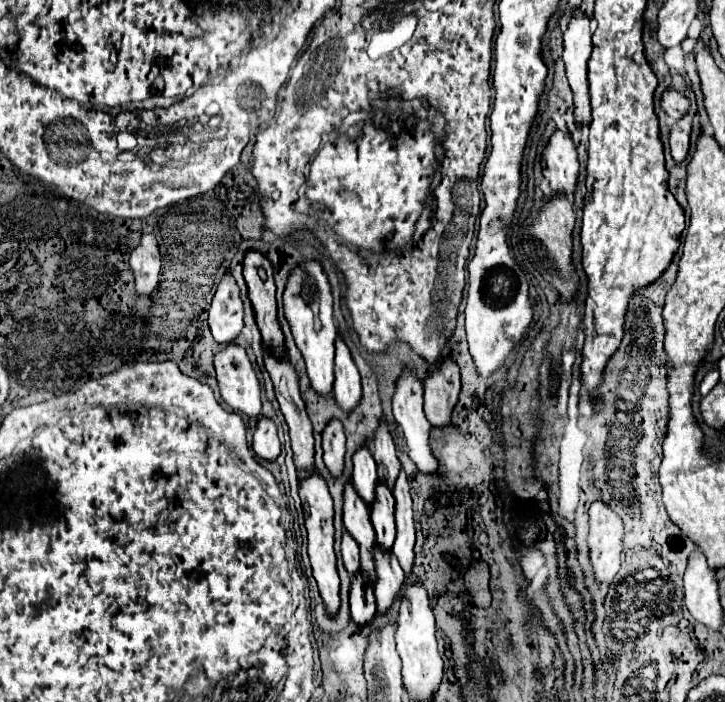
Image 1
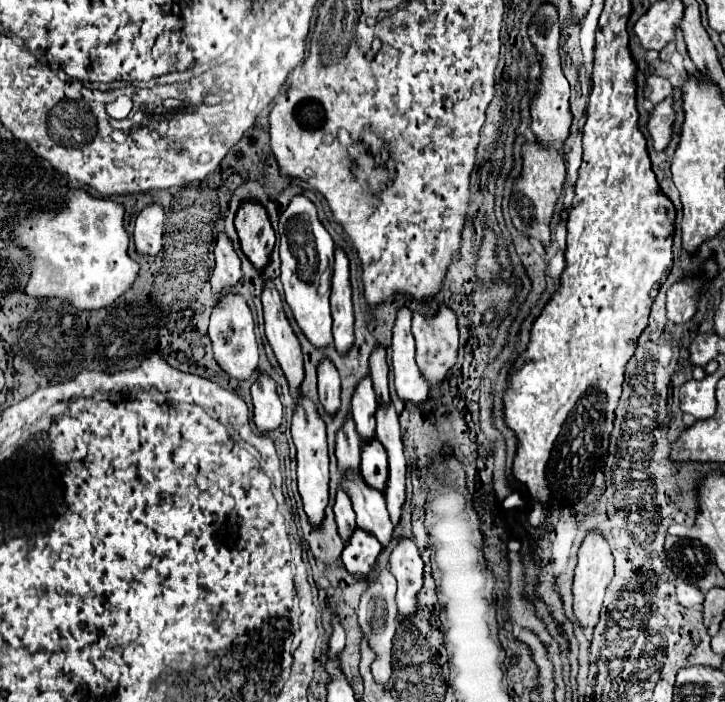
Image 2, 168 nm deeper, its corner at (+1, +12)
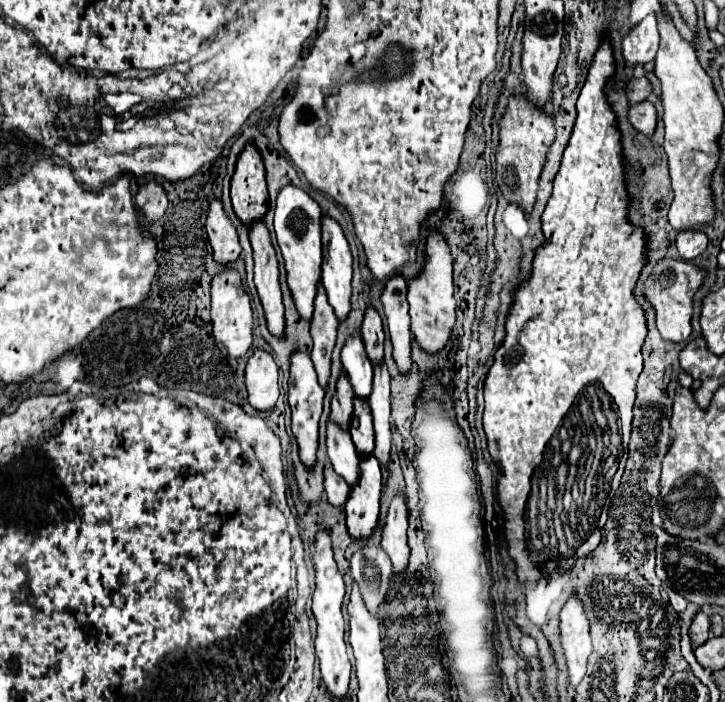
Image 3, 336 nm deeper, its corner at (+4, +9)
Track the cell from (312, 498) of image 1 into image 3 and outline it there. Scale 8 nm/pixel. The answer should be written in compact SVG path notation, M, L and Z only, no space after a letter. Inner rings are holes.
M295 353L291 357L291 377L289 377L289 405L291 405L291 429L299 445L299 459L305 469L313 471L317 465L317 447L319 447L319 417L323 411L325 391L317 383L317 375L311 363L311 357L305 353Z

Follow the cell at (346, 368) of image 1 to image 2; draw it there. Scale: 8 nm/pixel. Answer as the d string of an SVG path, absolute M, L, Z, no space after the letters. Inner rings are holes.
M334 246L334 274L332 274L332 336L338 352L346 352L354 342L354 306L350 286L350 262L340 246Z

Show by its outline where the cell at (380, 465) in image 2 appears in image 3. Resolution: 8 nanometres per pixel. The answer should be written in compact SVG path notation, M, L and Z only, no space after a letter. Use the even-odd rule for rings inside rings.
M355 399L353 405L355 405L355 411L353 411L353 417L351 417L349 433L351 433L353 443L357 447L357 455L359 457L373 455L375 433L373 433L373 421L371 421L369 405L363 403L363 401L359 401L359 399Z

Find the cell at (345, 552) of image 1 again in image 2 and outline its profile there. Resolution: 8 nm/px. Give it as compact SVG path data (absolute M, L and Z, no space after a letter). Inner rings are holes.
M340 488L336 492L336 500L334 500L334 514L336 514L336 524L338 524L342 540L348 540L350 532L354 532L356 520L354 520L354 510L352 510L350 498Z

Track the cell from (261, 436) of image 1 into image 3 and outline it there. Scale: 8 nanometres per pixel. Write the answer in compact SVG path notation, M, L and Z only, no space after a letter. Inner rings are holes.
M255 351L245 367L245 385L249 391L249 403L257 411L271 411L279 399L277 365L265 351Z

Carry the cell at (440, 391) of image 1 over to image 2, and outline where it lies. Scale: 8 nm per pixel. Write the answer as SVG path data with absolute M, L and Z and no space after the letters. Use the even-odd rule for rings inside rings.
M442 304L432 318L424 318L424 314L414 312L412 334L416 338L416 362L418 362L418 368L422 370L422 374L426 376L430 386L440 384L442 378L448 374L448 370L456 364L456 354L458 354L456 322L458 322L456 312L446 304Z

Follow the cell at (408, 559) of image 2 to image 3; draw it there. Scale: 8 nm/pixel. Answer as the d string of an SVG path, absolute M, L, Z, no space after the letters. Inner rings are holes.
M399 495L391 501L391 507L387 511L381 547L389 555L395 575L401 575L409 565L411 549L407 543L407 505Z

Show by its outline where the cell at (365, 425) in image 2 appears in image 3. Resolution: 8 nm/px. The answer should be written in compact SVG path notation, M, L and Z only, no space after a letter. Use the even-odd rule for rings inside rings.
M351 337L341 353L341 363L347 371L347 377L351 379L351 387L353 387L353 395L357 399L367 401L371 395L371 375L373 375L373 367L371 361L367 359L365 347L361 337Z

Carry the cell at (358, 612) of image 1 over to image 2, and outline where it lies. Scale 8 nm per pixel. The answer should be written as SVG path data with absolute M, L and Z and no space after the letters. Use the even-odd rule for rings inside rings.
M354 528L352 536L344 544L342 562L350 574L366 576L370 574L370 570L374 570L380 552L382 552L382 544L374 534L362 528Z

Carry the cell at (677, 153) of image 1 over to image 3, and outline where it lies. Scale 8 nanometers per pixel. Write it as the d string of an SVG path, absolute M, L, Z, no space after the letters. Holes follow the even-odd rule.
M643 101L643 103L635 105L635 107L631 107L629 109L629 121L637 131L651 137L655 133L655 123L657 123L655 105L651 101Z

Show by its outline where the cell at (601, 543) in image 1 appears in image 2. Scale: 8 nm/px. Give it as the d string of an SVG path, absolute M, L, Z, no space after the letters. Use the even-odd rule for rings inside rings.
M590 532L578 552L578 564L576 564L576 572L574 572L574 584L572 584L574 616L576 616L580 628L594 630L594 626L598 624L602 600L604 600L604 590L610 584L612 576L614 576L614 558L612 558L610 546L606 544L606 540L602 536L598 536L596 532Z

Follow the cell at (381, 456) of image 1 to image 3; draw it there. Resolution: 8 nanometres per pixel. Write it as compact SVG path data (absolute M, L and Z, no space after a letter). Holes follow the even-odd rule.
M367 307L367 311L365 311L361 337L363 337L363 343L365 343L365 351L371 357L371 365L383 363L383 327L381 327L381 317L371 307Z

